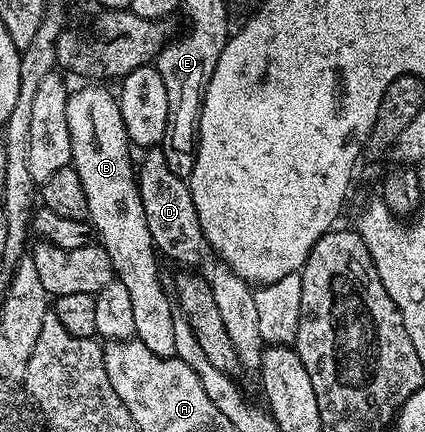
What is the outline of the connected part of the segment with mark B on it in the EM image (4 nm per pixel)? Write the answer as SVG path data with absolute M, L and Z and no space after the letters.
M84 83L81 89L73 88L68 94L66 123L70 127L71 168L78 171L78 177L82 179L82 189L86 191L89 224L92 225L100 244L110 255L115 278L130 294L136 328L134 337L146 343L146 347L150 347L150 351L154 351L159 357L175 357L174 319L177 314L174 312L174 301L169 290L167 293L160 282L160 265L156 262L158 250L152 243L150 227L146 227L146 211L142 211L142 195L134 176L134 157L132 161L131 153L133 150L130 148L126 123L122 123L120 103L113 90L111 93L103 87L105 86L100 83Z

